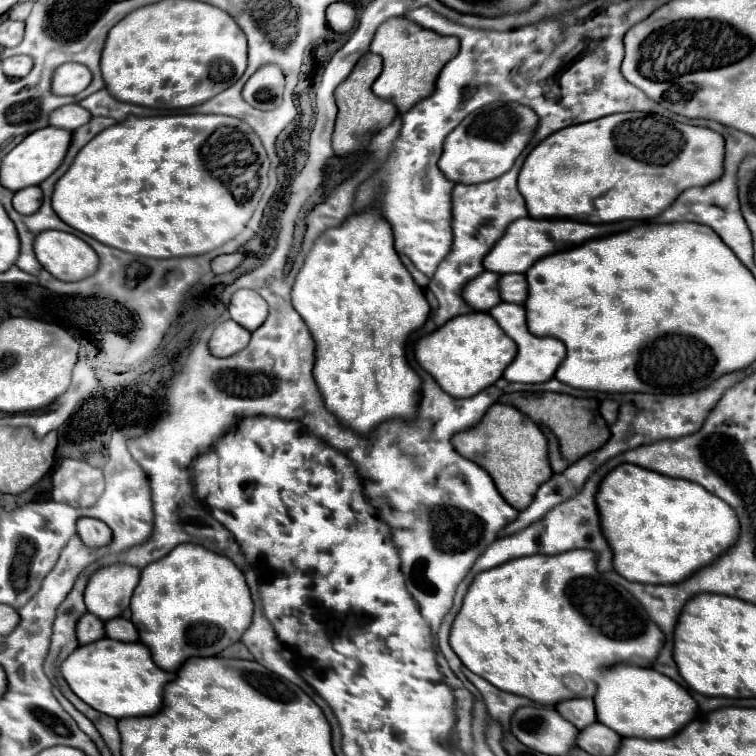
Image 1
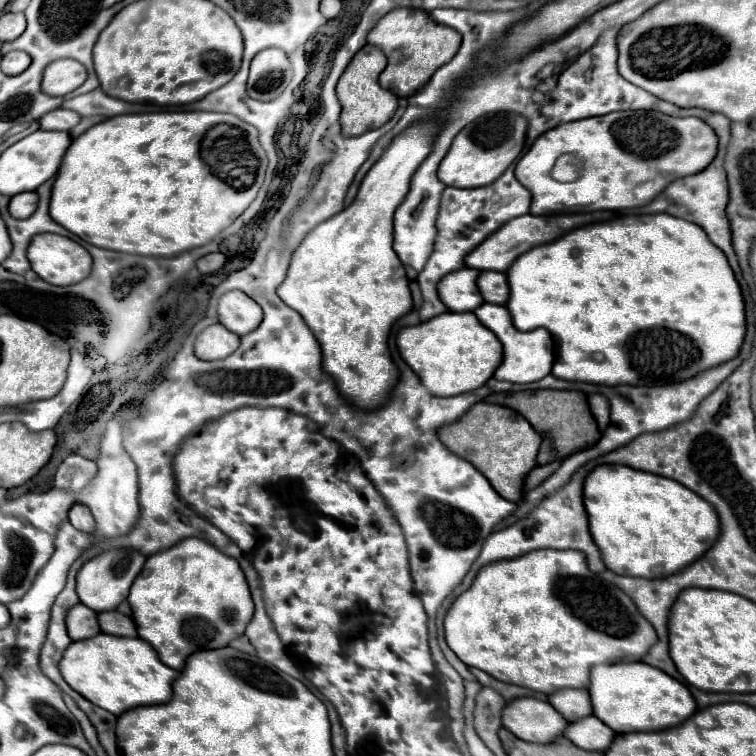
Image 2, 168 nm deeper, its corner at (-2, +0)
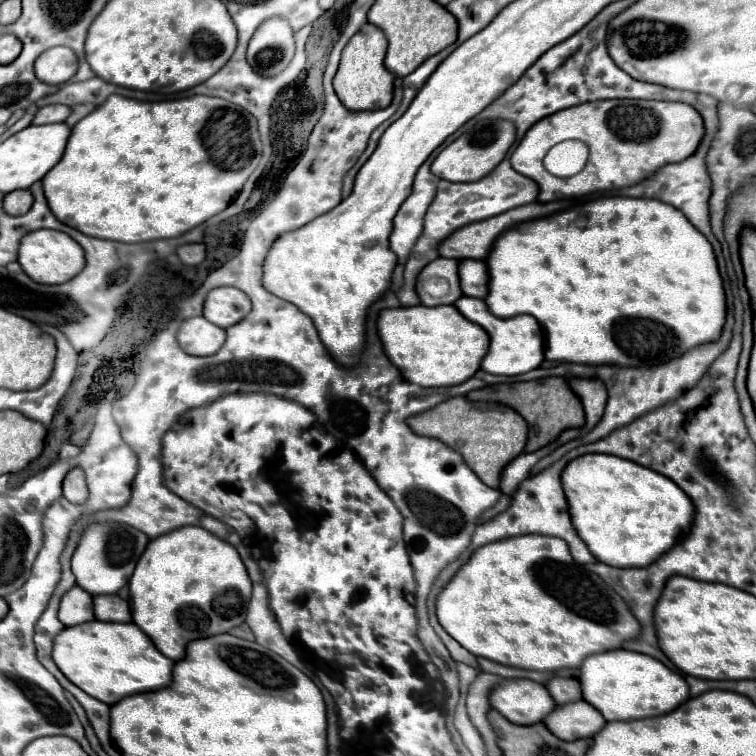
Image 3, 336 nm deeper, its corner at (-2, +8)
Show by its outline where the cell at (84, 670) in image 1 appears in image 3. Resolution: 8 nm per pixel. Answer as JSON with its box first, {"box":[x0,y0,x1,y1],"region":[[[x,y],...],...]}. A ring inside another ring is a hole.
{"box":[53,620,173,706],"region":[[[93,620],[91,624],[65,628],[55,636],[53,660],[75,686],[109,706],[125,696],[167,688],[171,684],[173,662],[133,622],[113,624]]]}

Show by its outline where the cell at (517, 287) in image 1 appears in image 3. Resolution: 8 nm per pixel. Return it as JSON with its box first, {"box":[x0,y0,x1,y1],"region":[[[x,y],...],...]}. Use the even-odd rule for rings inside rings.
{"box":[459,260,489,298],"region":[[[461,260],[459,278],[465,296],[487,298],[489,294],[489,272],[483,260]]]}

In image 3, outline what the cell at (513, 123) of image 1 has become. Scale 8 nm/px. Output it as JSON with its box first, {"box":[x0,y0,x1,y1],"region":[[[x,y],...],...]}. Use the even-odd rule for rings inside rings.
{"box":[431,120,517,182],"region":[[[481,120],[469,132],[463,132],[455,142],[439,152],[431,164],[431,172],[449,182],[475,182],[487,176],[509,152],[517,136],[515,124],[511,120]]]}

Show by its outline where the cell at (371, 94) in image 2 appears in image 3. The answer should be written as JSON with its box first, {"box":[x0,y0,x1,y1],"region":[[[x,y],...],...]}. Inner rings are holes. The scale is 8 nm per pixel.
{"box":[333,24,395,112],"region":[[[365,24],[345,46],[339,70],[335,74],[333,86],[341,100],[341,104],[351,112],[365,112],[365,110],[381,110],[387,108],[393,100],[393,80],[395,76],[385,70],[383,60],[387,52],[387,38],[385,34],[375,28],[373,24]]]}

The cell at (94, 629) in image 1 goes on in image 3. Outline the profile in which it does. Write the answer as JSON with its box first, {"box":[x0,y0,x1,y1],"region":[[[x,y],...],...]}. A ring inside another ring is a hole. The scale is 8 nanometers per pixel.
{"box":[59,586,95,626],"region":[[[73,586],[61,600],[59,620],[65,626],[77,626],[77,624],[85,624],[85,622],[95,620],[93,596],[89,592],[83,592],[83,588]]]}

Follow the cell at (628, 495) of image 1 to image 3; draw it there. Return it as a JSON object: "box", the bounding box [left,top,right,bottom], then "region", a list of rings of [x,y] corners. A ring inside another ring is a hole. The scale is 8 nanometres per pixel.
{"box":[561,454,693,568],"region":[[[585,454],[561,474],[569,512],[591,554],[619,568],[645,568],[691,532],[693,500],[667,476],[611,454]]]}

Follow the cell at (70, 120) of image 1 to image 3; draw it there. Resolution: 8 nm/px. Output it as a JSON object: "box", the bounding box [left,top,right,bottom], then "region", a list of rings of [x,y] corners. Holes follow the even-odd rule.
{"box":[33,104,71,124],"region":[[[59,104],[59,106],[43,106],[37,110],[33,124],[51,124],[51,122],[65,122],[71,114],[71,108]]]}

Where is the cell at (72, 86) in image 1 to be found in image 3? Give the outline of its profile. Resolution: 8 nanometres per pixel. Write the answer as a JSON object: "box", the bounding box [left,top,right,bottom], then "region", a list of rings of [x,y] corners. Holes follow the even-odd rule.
{"box":[35,46,79,86],"region":[[[55,46],[55,48],[45,50],[35,60],[35,74],[41,82],[59,86],[75,76],[77,66],[79,66],[79,62],[77,62],[77,56],[71,48]]]}

